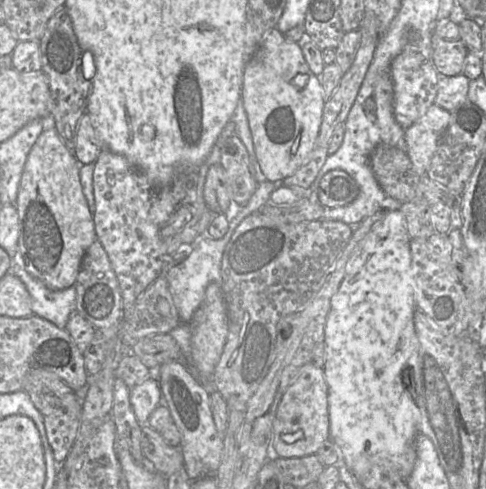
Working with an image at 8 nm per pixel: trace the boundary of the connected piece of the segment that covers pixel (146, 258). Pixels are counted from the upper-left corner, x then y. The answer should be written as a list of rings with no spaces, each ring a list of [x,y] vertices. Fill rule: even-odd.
[[[106,148],[100,151],[94,164],[95,233],[117,276],[125,316],[133,308],[137,297],[168,267],[171,255],[166,253],[166,242],[160,236],[160,228],[188,199],[191,173],[179,168],[171,184],[155,184],[123,155]]]

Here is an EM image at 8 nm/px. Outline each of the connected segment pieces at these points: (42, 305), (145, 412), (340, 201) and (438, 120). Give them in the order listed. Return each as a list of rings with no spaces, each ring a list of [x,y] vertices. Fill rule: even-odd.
[[[13,264],[10,272],[24,283],[31,297],[33,314],[50,321],[58,328],[65,329],[71,314],[76,311],[75,284],[56,291],[46,287],[20,265]]]
[[[154,372],[130,389],[130,403],[138,422],[148,424],[149,416],[154,409],[160,403],[164,403]]]
[[[343,170],[327,172],[318,187],[317,199],[325,208],[345,206],[359,195],[356,181]]]
[[[434,103],[404,131],[405,152],[417,173],[427,174],[439,139],[449,121],[450,112]]]

